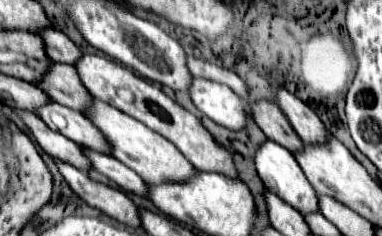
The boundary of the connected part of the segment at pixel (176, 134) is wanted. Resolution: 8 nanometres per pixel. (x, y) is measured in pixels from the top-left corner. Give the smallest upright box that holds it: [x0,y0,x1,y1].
[74,53,238,177]

